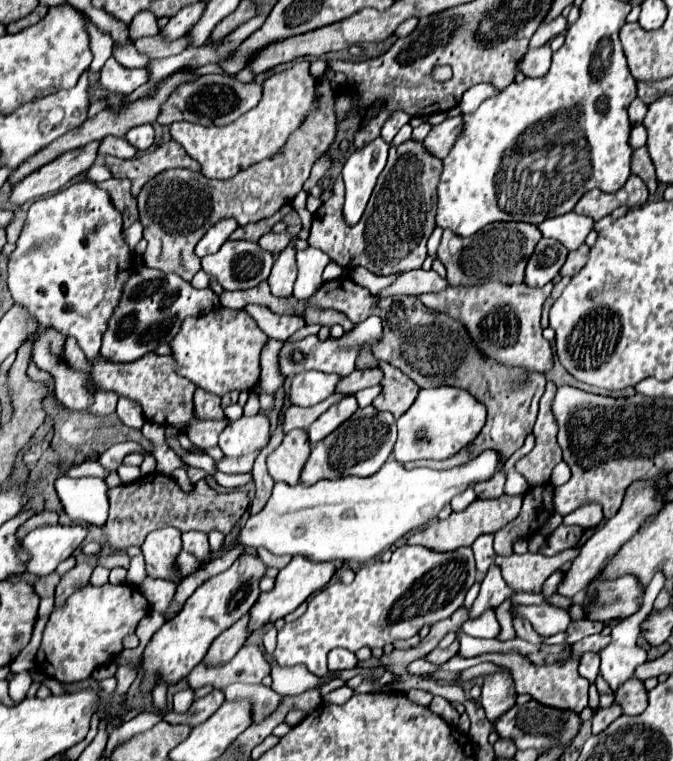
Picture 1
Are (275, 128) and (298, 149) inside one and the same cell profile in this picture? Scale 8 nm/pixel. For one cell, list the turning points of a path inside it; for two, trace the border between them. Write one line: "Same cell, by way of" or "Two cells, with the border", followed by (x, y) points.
Two cells, with the border (256, 164), (262, 163), (263, 160), (274, 159), (289, 143), (290, 137), (296, 131), (299, 131), (299, 128), (302, 128), (303, 122), (314, 110)

